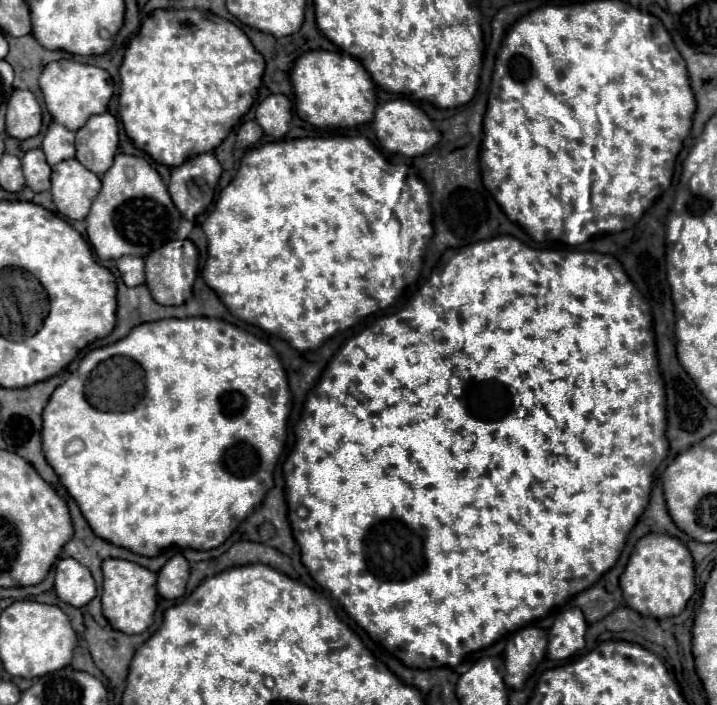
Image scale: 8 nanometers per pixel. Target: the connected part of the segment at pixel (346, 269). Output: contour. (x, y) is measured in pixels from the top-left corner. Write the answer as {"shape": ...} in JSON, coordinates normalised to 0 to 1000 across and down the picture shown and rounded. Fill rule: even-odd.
{"shape":[[[424,194],[424,197],[393,197],[385,203],[371,203],[349,211],[335,231],[329,251],[315,268],[310,268],[298,298],[291,302],[282,325],[290,336],[290,370],[285,379],[285,399],[296,407],[304,421],[312,421],[312,433],[321,444],[349,461],[357,461],[396,484],[402,484],[416,498],[444,495],[452,481],[463,478],[471,470],[483,470],[497,461],[502,452],[519,447],[522,441],[541,438],[562,416],[565,409],[577,401],[589,377],[589,359],[604,333],[603,302],[598,274],[591,257],[576,235],[550,234],[510,194]]]}

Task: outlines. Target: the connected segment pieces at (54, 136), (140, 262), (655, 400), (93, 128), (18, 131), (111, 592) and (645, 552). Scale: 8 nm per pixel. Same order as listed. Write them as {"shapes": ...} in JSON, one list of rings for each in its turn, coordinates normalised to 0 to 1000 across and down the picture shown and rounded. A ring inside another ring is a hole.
{"shapes":[[[[73,174],[59,200],[59,211],[70,234],[103,223],[103,189],[84,174]]],[[[179,362],[179,365],[167,365],[165,370],[165,384],[170,390],[170,399],[179,407],[190,407],[201,401],[201,367],[190,365],[190,362]]],[[[700,333],[678,342],[667,342],[661,348],[644,350],[644,353],[625,353],[619,362],[622,373],[616,384],[607,386],[598,397],[577,418],[566,438],[530,450],[519,464],[508,467],[502,475],[488,481],[474,501],[460,512],[457,523],[449,529],[449,538],[444,546],[430,557],[424,572],[424,589],[416,600],[416,617],[413,617],[413,637],[396,657],[396,679],[399,679],[399,705],[402,705],[402,733],[407,745],[410,765],[418,773],[421,782],[421,799],[432,810],[435,821],[455,833],[483,864],[483,870],[510,895],[516,905],[538,918],[552,935],[558,935],[566,946],[575,949],[603,949],[603,946],[636,946],[653,929],[661,923],[669,923],[681,915],[722,895],[731,887],[742,884],[745,878],[762,875],[770,861],[784,858],[792,852],[792,847],[801,847],[803,841],[826,833],[837,816],[842,816],[848,807],[856,804],[862,796],[862,787],[873,770],[873,762],[879,750],[887,745],[890,733],[895,730],[898,719],[907,708],[909,694],[909,677],[918,660],[929,651],[932,643],[932,626],[929,626],[929,583],[926,543],[919,523],[912,492],[912,470],[909,470],[909,447],[901,424],[893,418],[893,413],[881,404],[876,390],[870,387],[865,370],[854,362],[831,359],[831,356],[773,356],[773,353],[742,353],[722,342],[714,333]]],[[[153,160],[128,163],[117,180],[106,186],[106,226],[128,245],[142,248],[156,237],[165,214],[165,172]]],[[[22,126],[11,143],[8,189],[22,197],[39,197],[53,191],[59,177],[59,155],[45,129]]],[[[148,793],[142,799],[145,830],[142,830],[142,867],[153,887],[170,898],[198,898],[212,887],[218,867],[218,813],[173,793]]],[[[932,756],[898,759],[887,770],[876,801],[865,816],[865,833],[876,861],[890,867],[893,872],[915,875],[915,878],[948,872],[960,850],[971,838],[968,796],[960,776],[948,765],[934,762]]]]}

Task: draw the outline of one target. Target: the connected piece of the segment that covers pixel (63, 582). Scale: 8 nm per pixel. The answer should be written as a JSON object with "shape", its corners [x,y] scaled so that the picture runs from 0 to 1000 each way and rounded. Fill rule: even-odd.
{"shape":[[[84,793],[78,799],[78,844],[103,861],[117,861],[134,847],[134,827],[126,810],[106,793]]]}

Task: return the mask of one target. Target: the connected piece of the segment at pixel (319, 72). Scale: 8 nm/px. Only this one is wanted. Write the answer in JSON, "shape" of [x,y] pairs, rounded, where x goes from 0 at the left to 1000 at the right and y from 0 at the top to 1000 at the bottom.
{"shape":[[[430,72],[407,98],[416,163],[438,180],[497,180],[519,172],[524,157],[522,115],[499,84],[477,72]]]}

